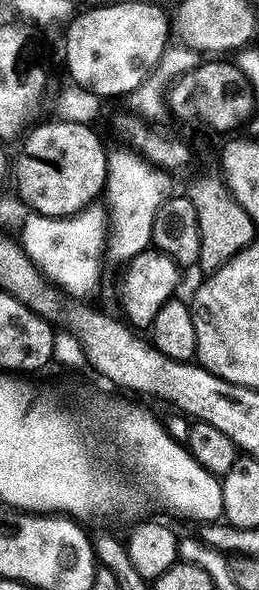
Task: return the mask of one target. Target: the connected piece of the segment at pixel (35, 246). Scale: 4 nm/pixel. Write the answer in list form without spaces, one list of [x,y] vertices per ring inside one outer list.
[[[94,203],[90,207],[83,209],[78,215],[73,217],[47,217],[39,214],[28,214],[22,222],[23,237],[21,244],[29,255],[30,259],[40,269],[40,272],[51,281],[54,286],[77,299],[89,298],[101,283],[101,267],[97,264],[99,255],[107,245],[109,237],[109,214],[108,210],[100,204]]]

